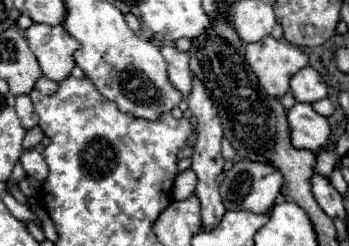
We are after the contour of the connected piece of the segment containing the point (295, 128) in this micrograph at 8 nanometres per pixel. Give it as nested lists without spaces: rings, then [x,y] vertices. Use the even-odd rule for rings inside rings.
[[[298,102],[288,110],[290,124],[290,142],[294,148],[304,148],[310,152],[318,152],[330,136],[330,126],[324,116],[314,112],[310,104]]]

